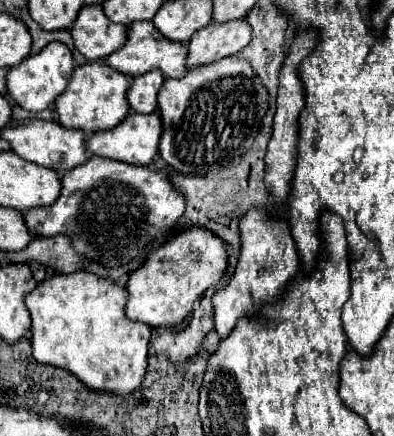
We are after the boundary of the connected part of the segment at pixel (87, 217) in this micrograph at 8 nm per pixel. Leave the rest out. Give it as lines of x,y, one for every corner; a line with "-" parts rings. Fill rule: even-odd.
91,156
83,166
77,166
75,170
63,174
61,184
63,188
57,202
53,202
47,208
29,210
25,214
27,228
31,228
37,236
47,236
47,238
67,234
77,254
97,264
103,264
105,268
125,266
133,258
145,254
147,252
145,246
155,244
157,240
163,240
167,234
171,234
179,218
185,214
185,204
187,204
185,196
171,184
167,172
153,170
149,166
135,166
119,160

